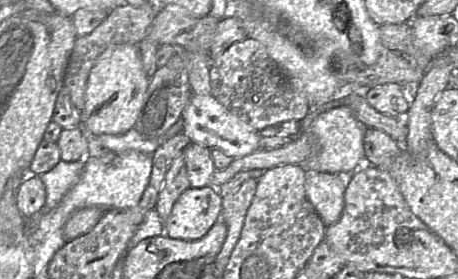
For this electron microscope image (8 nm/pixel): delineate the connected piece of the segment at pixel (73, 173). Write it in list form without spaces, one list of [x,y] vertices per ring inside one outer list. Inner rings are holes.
[[[60,161],[50,172],[40,176],[46,190],[43,211],[52,210],[59,205],[66,193],[78,183],[84,168],[83,161]]]

